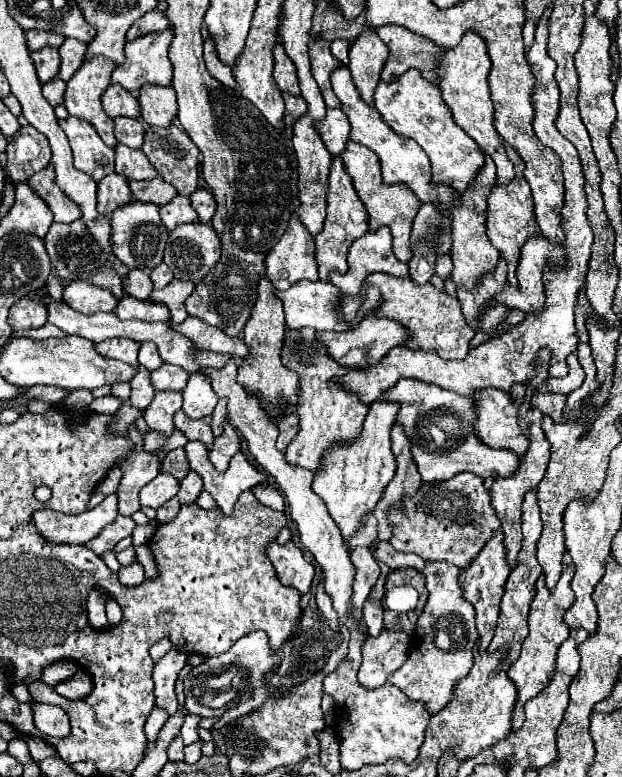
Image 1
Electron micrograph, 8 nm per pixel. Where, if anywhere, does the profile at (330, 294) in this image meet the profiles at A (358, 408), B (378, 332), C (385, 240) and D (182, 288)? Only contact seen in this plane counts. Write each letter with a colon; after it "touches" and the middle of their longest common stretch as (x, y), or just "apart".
A: touches (301, 328)
B: touches (343, 330)
C: touches (335, 285)
D: apart

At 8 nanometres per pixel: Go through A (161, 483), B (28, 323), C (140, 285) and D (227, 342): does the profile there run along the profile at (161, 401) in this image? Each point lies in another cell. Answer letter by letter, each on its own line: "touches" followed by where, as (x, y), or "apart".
A: apart
B: apart
C: apart
D: apart

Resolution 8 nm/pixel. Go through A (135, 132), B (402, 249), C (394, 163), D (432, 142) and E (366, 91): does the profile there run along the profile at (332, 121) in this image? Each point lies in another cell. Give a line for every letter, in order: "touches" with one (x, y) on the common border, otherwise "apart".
A: apart
B: touches (344, 147)
C: touches (348, 120)
D: apart
E: apart

